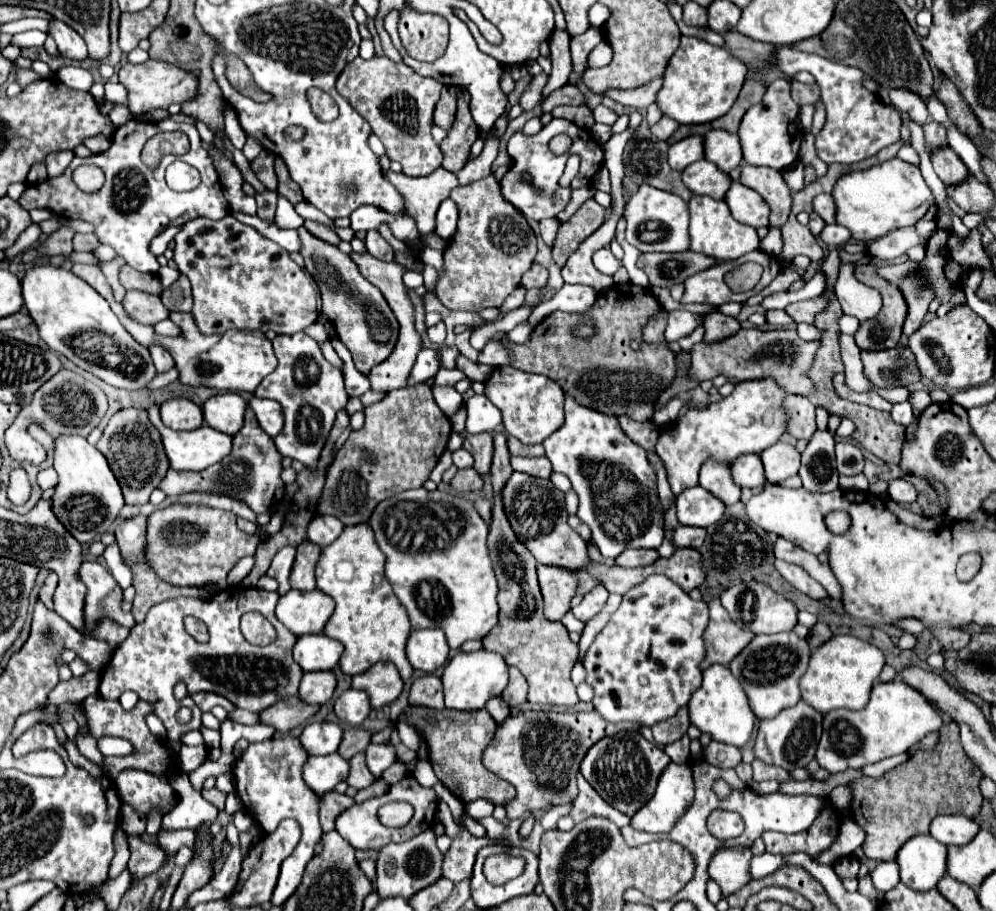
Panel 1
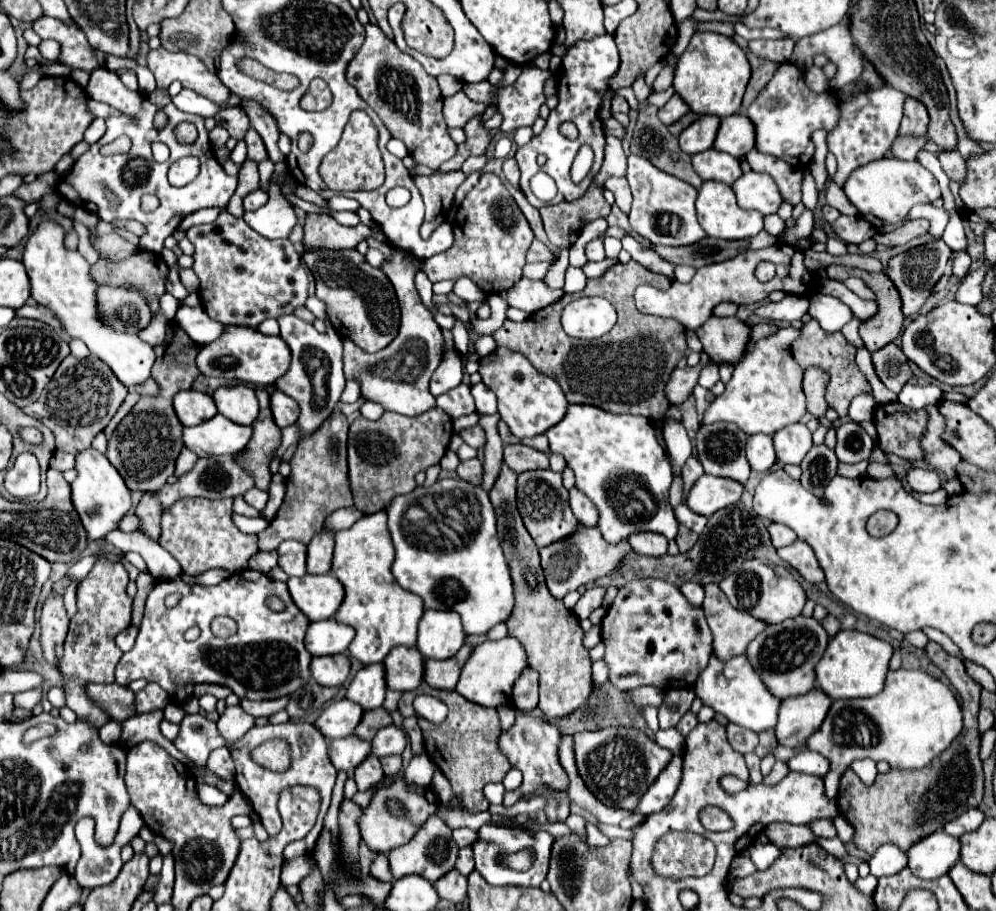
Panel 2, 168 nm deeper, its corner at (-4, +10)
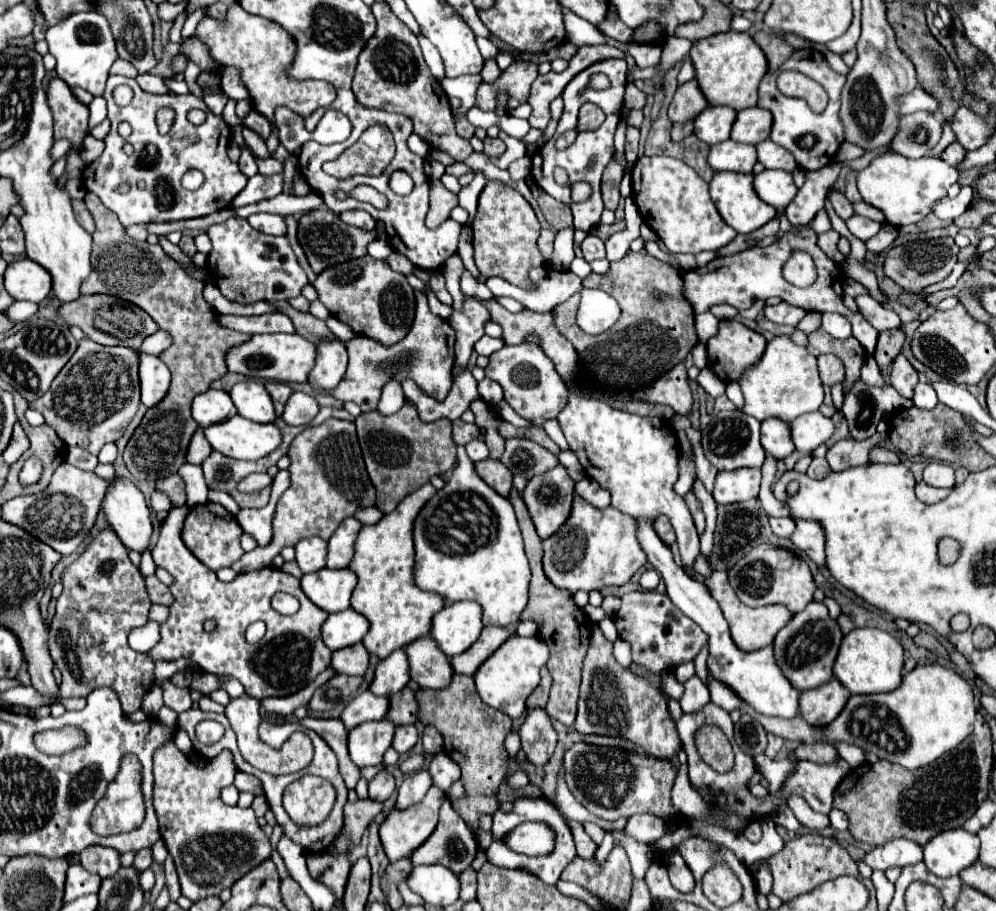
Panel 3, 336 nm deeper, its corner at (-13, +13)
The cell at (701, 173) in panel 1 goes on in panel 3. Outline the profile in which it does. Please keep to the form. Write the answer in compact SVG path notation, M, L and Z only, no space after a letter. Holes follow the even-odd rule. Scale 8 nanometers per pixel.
M732 140L714 144L708 154L708 164L720 172L720 170L730 170L730 172L744 172L750 174L752 166L756 164L756 148L748 144L738 144Z

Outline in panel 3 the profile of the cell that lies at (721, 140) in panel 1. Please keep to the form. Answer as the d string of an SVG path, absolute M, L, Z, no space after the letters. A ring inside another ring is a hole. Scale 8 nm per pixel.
M758 106L746 108L736 114L730 140L756 146L758 142L770 136L770 128L772 128L772 114L768 110L760 110ZM744 138L762 138L762 140L744 140Z

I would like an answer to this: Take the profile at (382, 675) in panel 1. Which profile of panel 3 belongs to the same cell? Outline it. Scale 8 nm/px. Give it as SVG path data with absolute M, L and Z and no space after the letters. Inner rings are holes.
M430 636L410 642L404 650L408 654L410 680L420 688L444 688L450 682L454 674L450 660L440 652Z

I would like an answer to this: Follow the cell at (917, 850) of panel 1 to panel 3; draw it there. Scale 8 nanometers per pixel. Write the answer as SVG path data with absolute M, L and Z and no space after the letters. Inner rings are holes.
M962 828L946 830L924 846L924 864L940 878L960 874L978 858L980 840Z

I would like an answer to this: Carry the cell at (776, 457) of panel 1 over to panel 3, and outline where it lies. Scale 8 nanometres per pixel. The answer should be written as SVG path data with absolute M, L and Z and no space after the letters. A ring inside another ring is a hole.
M810 412L790 422L790 432L796 450L802 454L812 454L820 444L824 444L832 436L834 424L820 412Z

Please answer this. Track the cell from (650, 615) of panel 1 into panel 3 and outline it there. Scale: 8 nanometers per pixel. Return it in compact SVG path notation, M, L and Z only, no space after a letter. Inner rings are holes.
M634 590L634 592L624 594L622 608L614 616L614 624L618 628L618 636L632 646L632 662L642 666L650 674L662 674L664 670L672 672L676 666L680 666L684 662L692 662L698 656L698 652L708 644L706 632L696 622L690 622L690 618L686 618L670 602L670 598L666 598L666 594L660 594L656 590Z

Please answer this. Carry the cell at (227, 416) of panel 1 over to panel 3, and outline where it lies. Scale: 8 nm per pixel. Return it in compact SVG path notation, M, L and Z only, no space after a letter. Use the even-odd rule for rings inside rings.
M244 380L232 386L230 398L242 418L268 424L274 422L274 406L262 382Z

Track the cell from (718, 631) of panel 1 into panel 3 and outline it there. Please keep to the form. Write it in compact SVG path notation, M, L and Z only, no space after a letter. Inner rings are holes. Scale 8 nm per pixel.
M692 570L692 577L694 580L700 580L702 584L708 586L708 590L712 592L714 600L720 604L722 612L724 612L724 618L730 626L730 636L734 640L734 644L744 650L744 652L754 652L758 648L764 648L764 646L770 646L774 642L774 636L776 632L792 618L792 614L780 606L780 604L774 604L774 606L764 606L764 608L750 608L742 602L738 602L738 596L734 594L730 582L728 582L728 574L726 572L712 572L710 576L702 576L698 572Z

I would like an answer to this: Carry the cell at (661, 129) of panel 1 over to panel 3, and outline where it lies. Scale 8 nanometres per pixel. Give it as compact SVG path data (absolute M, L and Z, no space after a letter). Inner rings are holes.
M690 80L682 86L678 86L670 106L668 106L668 118L672 122L686 122L696 118L704 108L708 106L704 94L700 92L696 80Z

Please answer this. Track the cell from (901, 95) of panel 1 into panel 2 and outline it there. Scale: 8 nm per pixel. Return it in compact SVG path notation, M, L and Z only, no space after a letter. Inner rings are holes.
M907 97L905 115L903 115L903 121L899 127L899 137L905 137L905 135L927 137L927 123L929 123L929 115L927 115L925 105Z

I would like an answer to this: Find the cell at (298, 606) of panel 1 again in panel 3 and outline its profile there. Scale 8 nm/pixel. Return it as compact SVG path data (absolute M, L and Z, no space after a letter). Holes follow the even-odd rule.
M322 568L314 574L302 576L304 594L328 614L350 608L350 596L354 588L356 588L356 576L348 568L342 570Z

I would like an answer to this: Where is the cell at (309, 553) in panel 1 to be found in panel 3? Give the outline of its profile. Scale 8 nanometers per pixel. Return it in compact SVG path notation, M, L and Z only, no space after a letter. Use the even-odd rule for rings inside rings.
M346 518L338 526L338 530L328 540L328 556L326 556L326 568L346 568L354 554L354 540L358 536L358 530L362 524L356 518Z

